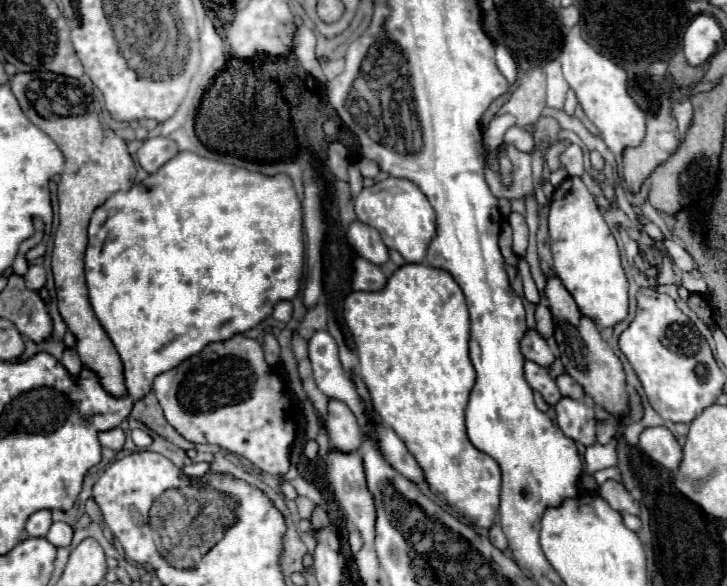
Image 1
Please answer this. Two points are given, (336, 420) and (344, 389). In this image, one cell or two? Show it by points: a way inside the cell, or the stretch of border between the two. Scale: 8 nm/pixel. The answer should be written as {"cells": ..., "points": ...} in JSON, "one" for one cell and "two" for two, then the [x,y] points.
{"cells":"two","points":[[329,399],[335,398],[345,402],[356,415],[362,430]]}

